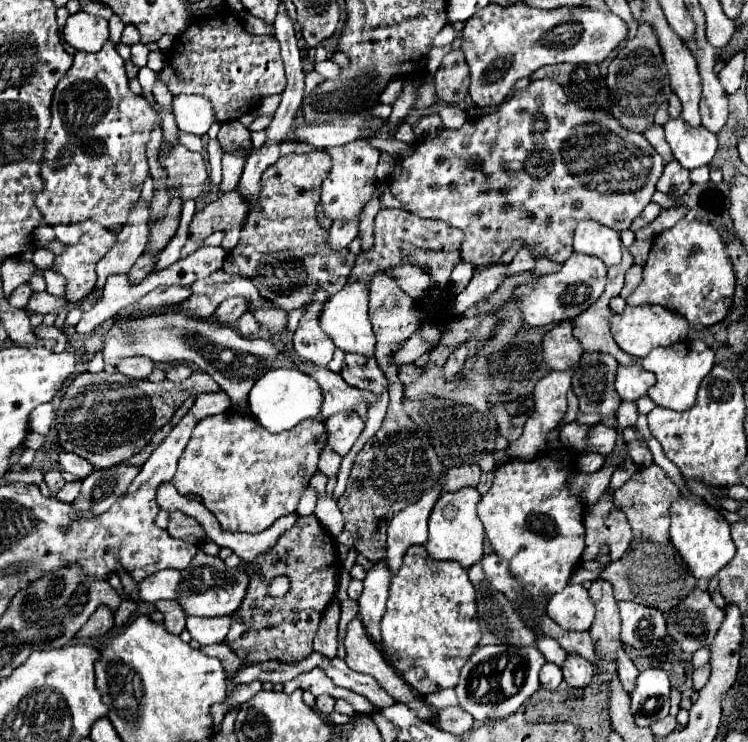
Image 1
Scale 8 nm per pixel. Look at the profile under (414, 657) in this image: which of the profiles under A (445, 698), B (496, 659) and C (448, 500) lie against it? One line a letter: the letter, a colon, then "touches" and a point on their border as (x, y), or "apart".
A: touches (438, 691)
B: touches (463, 665)
C: touches (443, 560)

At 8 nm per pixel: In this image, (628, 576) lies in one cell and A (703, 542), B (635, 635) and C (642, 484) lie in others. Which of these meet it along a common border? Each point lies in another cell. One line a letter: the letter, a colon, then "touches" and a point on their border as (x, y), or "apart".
A: touches (683, 560)
B: touches (642, 604)
C: touches (651, 541)

